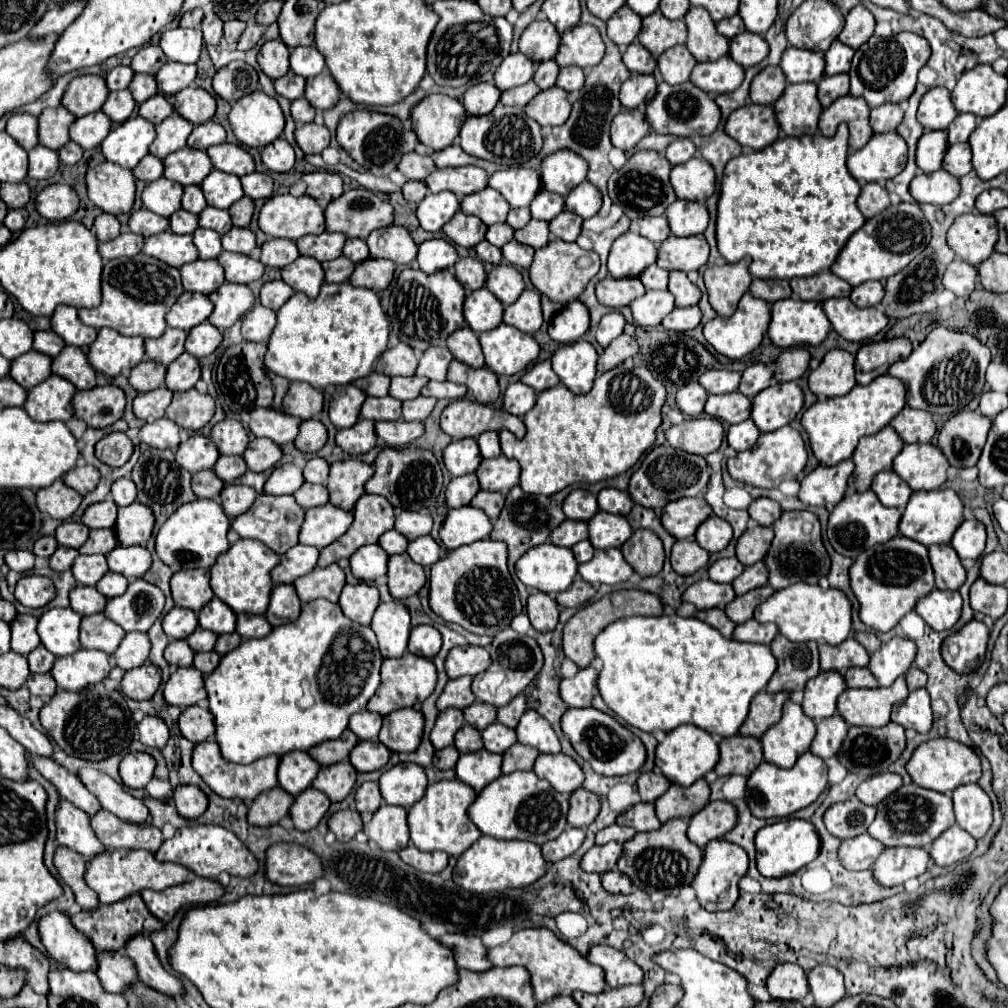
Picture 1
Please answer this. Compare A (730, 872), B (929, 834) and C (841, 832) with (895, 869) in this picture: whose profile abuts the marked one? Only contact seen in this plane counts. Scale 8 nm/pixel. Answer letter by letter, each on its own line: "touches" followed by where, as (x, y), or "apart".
A: apart
B: touches (907, 846)
C: apart

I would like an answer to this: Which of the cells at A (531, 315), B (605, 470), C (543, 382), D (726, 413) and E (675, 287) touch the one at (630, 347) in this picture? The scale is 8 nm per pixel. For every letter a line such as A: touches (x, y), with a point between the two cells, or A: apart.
A: apart
B: touches (609, 369)
C: apart
D: apart
E: apart

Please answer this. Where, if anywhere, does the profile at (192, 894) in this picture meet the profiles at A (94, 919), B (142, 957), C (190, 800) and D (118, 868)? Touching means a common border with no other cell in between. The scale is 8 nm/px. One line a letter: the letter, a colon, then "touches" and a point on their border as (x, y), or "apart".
A: touches (150, 911)
B: apart
C: apart
D: touches (164, 888)

